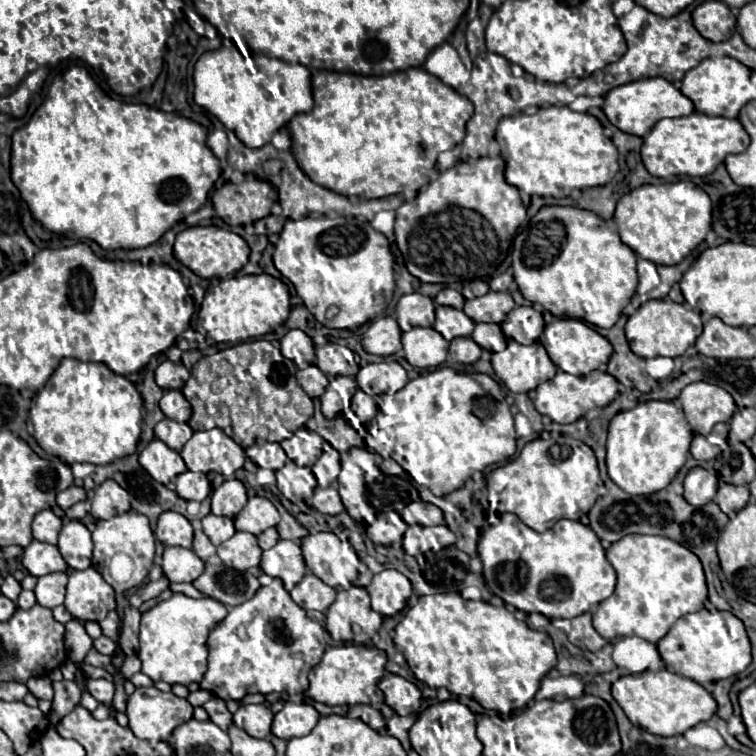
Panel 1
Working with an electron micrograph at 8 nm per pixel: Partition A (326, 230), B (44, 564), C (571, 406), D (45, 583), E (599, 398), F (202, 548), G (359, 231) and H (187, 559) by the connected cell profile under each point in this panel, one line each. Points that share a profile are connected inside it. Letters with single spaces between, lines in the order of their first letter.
A G
B
C E
D
F
H

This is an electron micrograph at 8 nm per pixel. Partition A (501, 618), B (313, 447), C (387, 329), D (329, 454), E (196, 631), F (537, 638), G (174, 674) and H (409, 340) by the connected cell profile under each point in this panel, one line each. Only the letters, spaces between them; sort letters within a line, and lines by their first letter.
A F
B
C
D
E G
H

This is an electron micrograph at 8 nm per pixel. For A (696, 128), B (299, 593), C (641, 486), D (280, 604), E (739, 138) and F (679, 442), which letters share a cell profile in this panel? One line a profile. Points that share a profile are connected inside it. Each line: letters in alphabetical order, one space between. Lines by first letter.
A E
B
C F
D

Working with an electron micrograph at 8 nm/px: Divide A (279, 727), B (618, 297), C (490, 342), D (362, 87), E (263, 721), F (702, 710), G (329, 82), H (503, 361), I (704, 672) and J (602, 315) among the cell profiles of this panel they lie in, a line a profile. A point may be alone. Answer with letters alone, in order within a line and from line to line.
A
B J
C
D G
E
F
H
I

